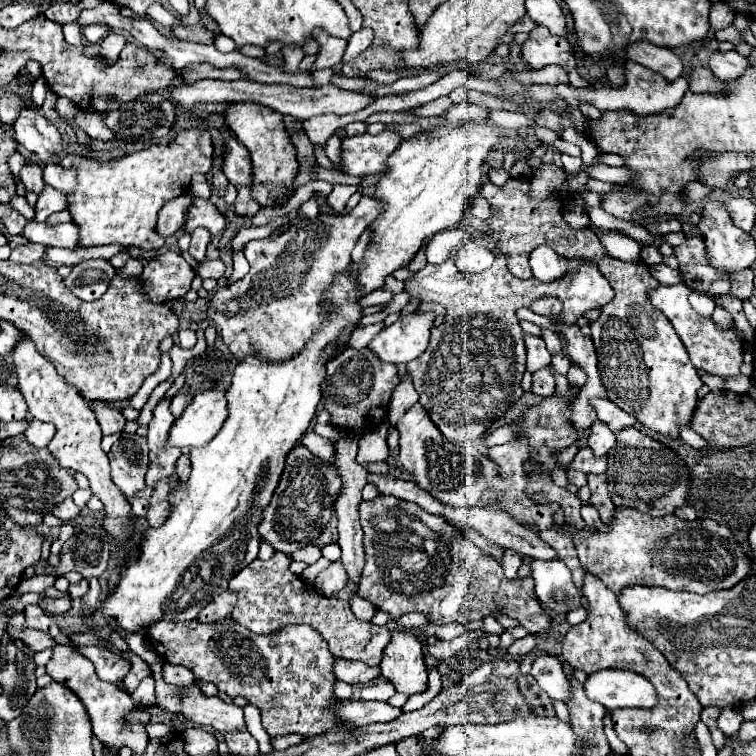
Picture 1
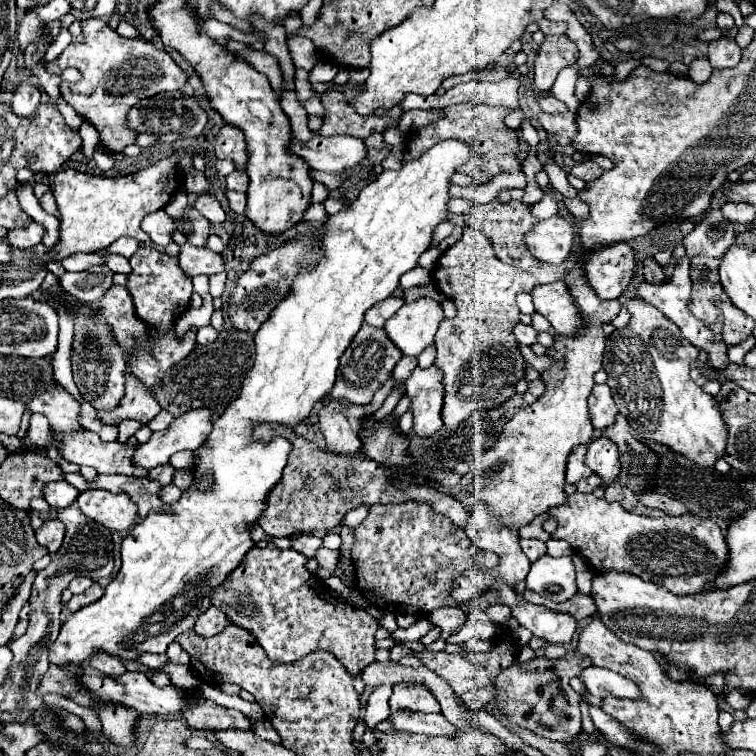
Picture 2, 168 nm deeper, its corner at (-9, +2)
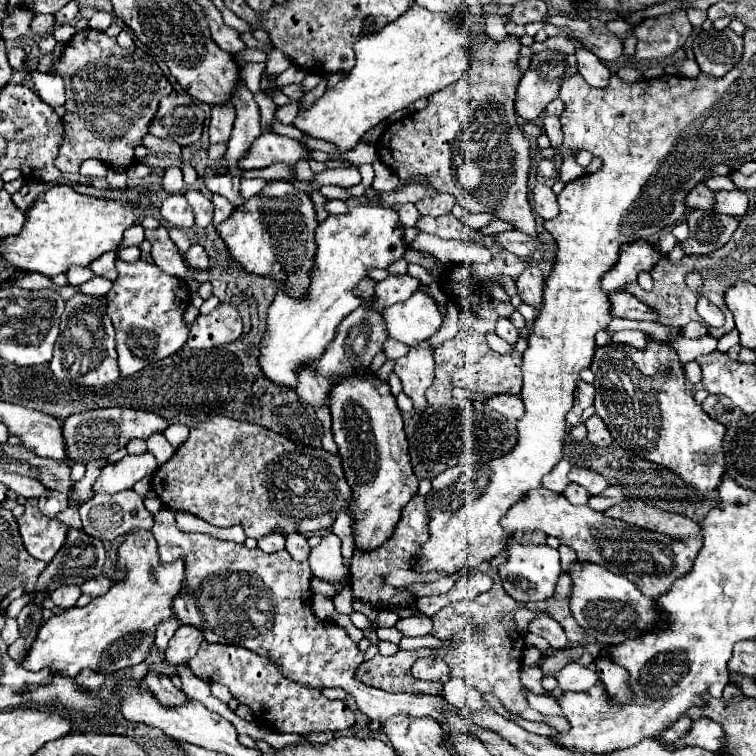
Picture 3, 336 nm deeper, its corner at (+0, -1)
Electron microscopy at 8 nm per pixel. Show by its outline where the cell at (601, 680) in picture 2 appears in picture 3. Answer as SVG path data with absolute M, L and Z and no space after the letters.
M576 662L564 666L560 672L556 672L554 678L558 682L558 688L574 690L574 692L584 692L584 690L588 690L600 682L592 668L580 666Z

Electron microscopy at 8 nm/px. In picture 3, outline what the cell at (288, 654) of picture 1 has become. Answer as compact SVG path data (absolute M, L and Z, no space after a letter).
M202 642L198 654L188 662L188 668L204 682L224 684L238 702L250 706L256 724L272 732L336 732L354 724L354 714L342 700L328 700L322 696L322 690L288 680L278 672L272 660L264 660L264 656L256 656L246 648Z

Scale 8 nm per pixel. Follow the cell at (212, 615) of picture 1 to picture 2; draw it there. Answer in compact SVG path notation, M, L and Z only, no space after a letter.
M211 605L207 611L203 611L197 617L195 633L201 637L211 637L211 635L217 635L225 625L229 625L229 617L225 617L225 611Z

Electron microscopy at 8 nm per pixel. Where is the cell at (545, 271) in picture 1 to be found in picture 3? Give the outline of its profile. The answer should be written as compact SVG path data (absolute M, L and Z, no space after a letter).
M506 230L506 232L498 232L494 236L496 236L496 242L504 250L508 250L520 258L532 258L532 256L540 254L540 250L542 250L542 242L538 238L530 238L528 234L522 234L518 230Z

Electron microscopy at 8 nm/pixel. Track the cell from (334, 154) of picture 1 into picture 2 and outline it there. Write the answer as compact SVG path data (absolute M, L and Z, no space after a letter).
M331 87L323 95L325 101L325 123L320 129L322 136L353 135L353 137L369 137L373 131L383 131L385 127L398 126L404 113L398 106L383 116L361 116L349 107L341 87Z

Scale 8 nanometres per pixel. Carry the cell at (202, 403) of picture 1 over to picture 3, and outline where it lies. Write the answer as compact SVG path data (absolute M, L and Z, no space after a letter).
M150 452L140 456L126 456L124 460L108 464L102 470L102 474L92 486L92 492L116 494L122 490L130 490L144 476L152 476L156 468L158 468L158 462Z

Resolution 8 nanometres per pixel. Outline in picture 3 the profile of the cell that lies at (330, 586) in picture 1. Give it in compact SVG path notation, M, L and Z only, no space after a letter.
M288 534L286 536L286 550L292 554L294 560L308 560L308 552L310 552L310 546L306 542L306 536L302 534Z

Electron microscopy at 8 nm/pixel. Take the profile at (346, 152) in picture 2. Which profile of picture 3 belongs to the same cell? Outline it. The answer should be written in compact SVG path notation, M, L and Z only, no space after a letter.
M262 132L252 148L244 154L238 168L240 170L252 170L252 168L266 168L270 164L282 162L282 164L296 164L298 160L308 158L308 152L304 146L292 138Z

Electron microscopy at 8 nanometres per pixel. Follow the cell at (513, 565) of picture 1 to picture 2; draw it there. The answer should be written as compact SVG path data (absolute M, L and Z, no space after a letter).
M521 539L521 549L531 563L537 561L537 557L543 557L547 553L545 543L541 539Z

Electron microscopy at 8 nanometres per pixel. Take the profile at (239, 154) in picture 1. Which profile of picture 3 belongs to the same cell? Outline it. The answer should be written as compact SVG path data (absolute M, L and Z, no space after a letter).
M226 104L224 108L212 108L210 126L208 126L210 144L228 142L232 126L234 126L234 106L232 104Z

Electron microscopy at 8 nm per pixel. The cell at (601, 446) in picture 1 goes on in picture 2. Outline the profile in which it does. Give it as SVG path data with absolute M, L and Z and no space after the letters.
M607 437L593 439L589 443L585 465L589 469L593 469L593 473L599 475L605 481L605 485L615 481L617 475L619 475L619 469L621 469L617 445L613 445L613 441L609 441Z

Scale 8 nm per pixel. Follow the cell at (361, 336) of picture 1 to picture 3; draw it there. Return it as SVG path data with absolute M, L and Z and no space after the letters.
M398 274L398 276L388 276L386 280L376 284L376 310L384 310L396 302L404 302L406 298L410 298L412 292L416 292L420 288L420 280L410 276L410 274Z

